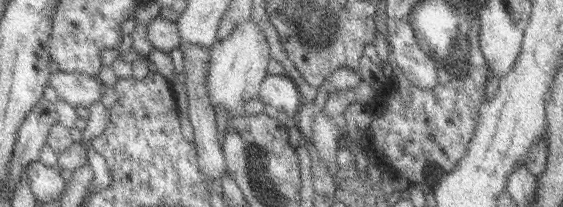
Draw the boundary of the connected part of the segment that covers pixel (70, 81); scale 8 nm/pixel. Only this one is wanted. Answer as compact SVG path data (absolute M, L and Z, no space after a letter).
M53 72L49 76L49 85L53 87L57 98L76 107L89 107L101 101L104 85L99 77L89 77L79 72Z

